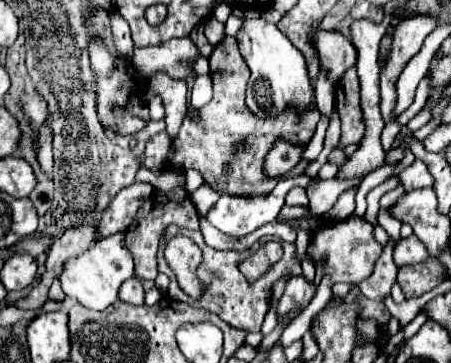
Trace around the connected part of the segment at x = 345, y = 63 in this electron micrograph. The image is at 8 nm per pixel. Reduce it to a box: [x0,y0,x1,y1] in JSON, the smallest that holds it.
[312,29,358,83]

